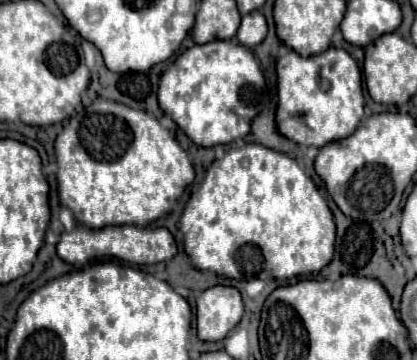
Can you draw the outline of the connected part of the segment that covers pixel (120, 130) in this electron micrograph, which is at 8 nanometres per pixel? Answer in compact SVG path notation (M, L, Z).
M96 98L90 108L80 110L74 118L68 120L66 128L56 138L54 150L58 162L56 178L60 204L72 210L76 222L94 230L110 224L150 224L160 216L166 216L174 202L182 196L184 188L194 180L194 168L188 160L188 154L154 116L104 98Z

